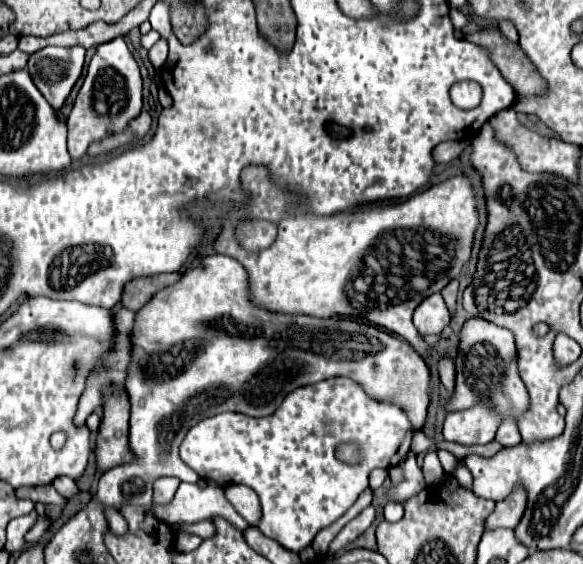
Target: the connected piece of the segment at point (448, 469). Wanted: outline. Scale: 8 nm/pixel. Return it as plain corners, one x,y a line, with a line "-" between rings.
438,449
438,457
445,474
450,476
450,473
454,471
459,460
455,456
453,456
450,451
447,451
446,449

